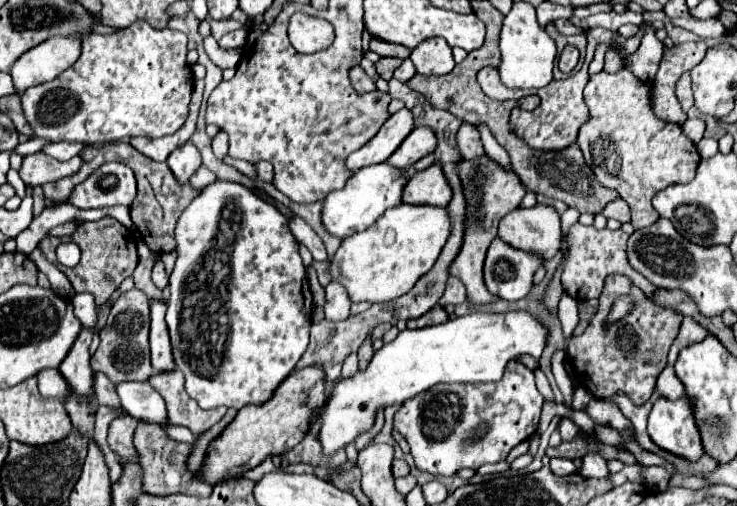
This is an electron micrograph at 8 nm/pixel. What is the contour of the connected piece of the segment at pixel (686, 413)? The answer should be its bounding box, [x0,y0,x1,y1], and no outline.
[649,395,703,461]

